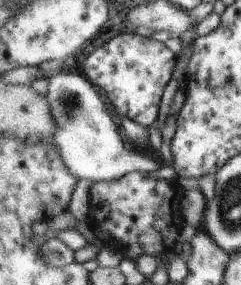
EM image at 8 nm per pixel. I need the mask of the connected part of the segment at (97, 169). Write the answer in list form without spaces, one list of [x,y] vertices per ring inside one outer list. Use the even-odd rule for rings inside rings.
[[[61,72],[48,77],[50,89],[47,100],[51,104],[51,114],[54,115],[57,132],[53,136],[53,143],[61,155],[69,176],[77,182],[89,180],[92,190],[98,186],[111,186],[122,178],[129,177],[135,171],[155,173],[164,168],[160,154],[153,154],[147,150],[125,150],[124,134],[119,132],[117,118],[113,115],[109,104],[103,97],[101,90],[83,74],[69,74]]]

